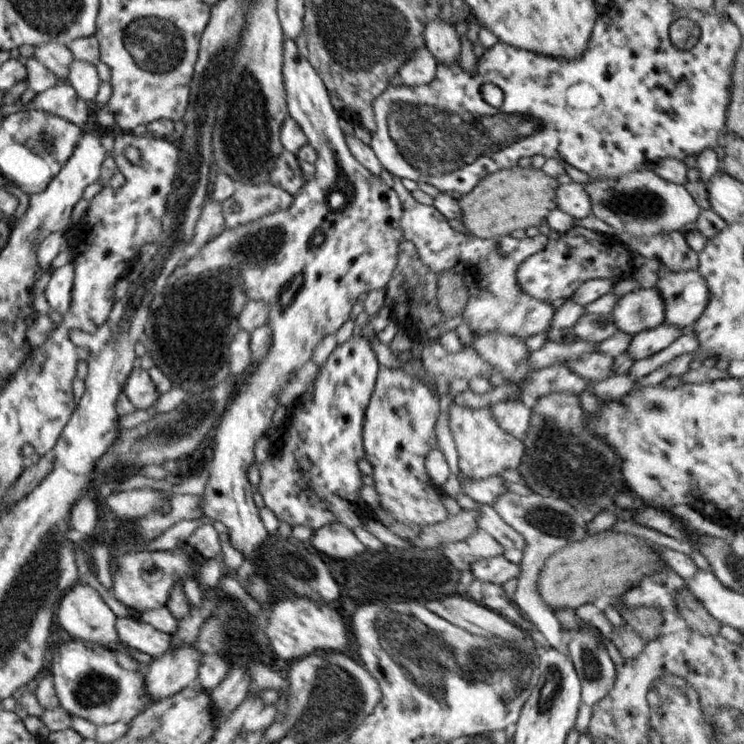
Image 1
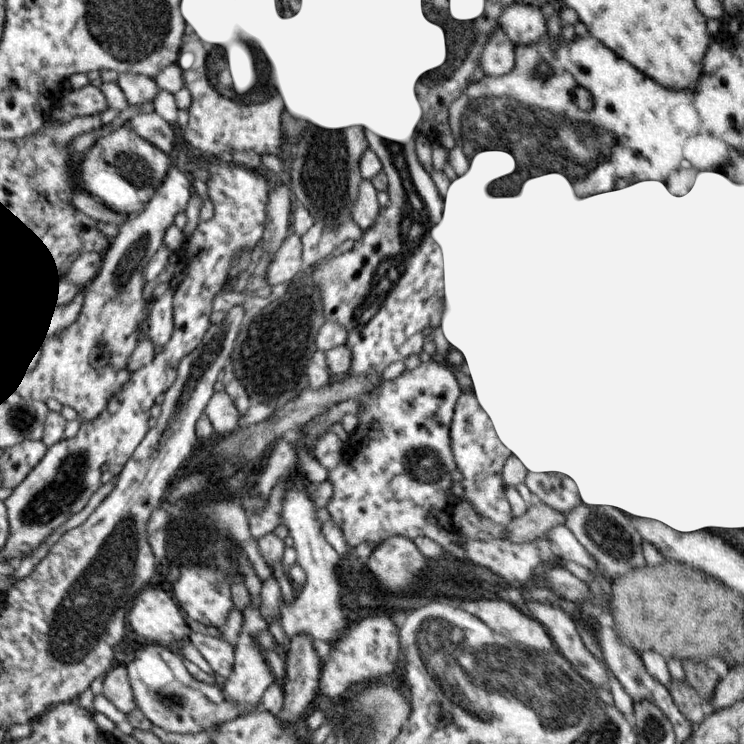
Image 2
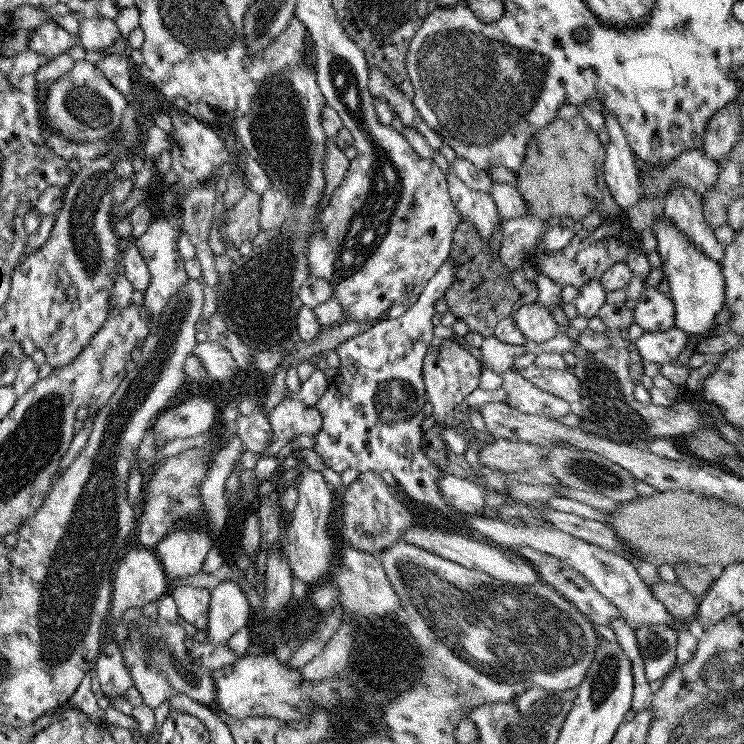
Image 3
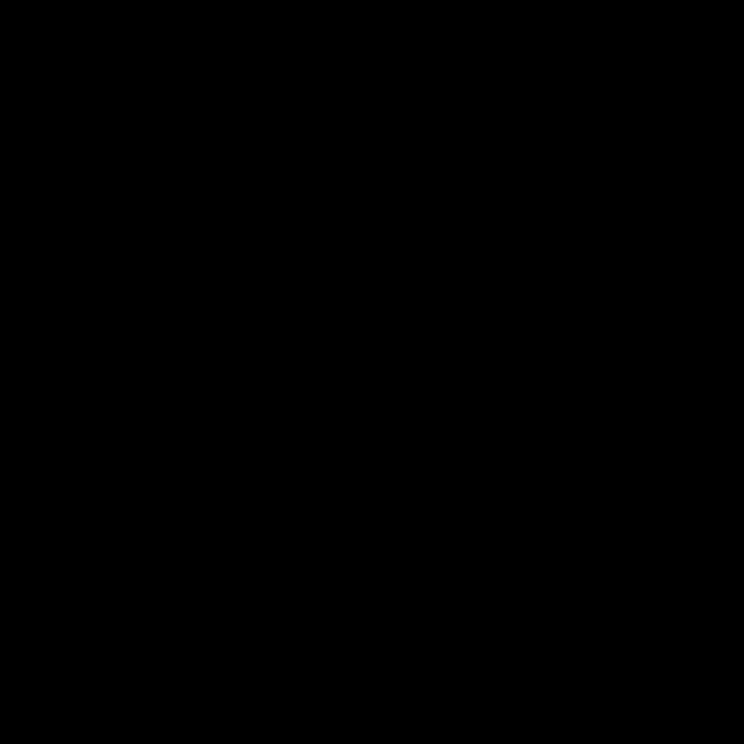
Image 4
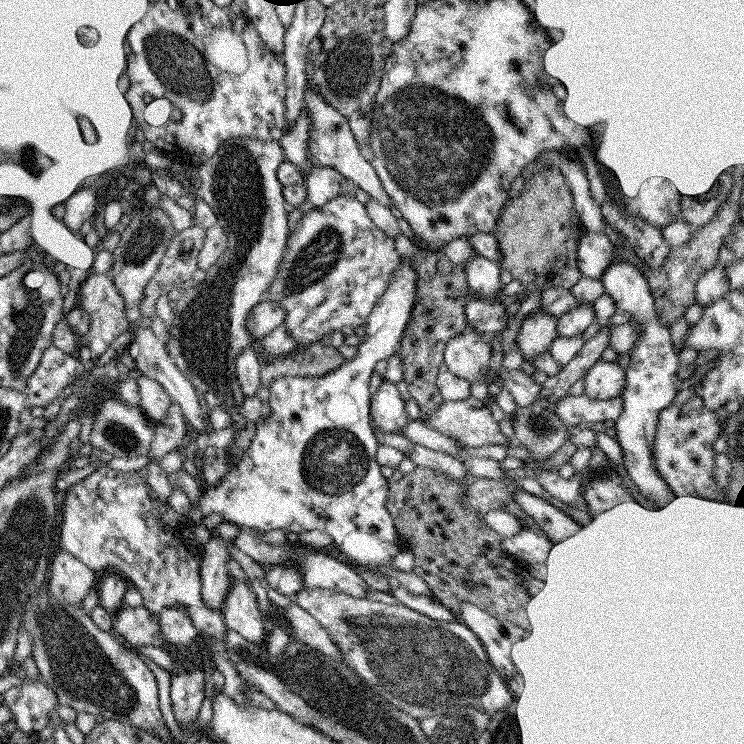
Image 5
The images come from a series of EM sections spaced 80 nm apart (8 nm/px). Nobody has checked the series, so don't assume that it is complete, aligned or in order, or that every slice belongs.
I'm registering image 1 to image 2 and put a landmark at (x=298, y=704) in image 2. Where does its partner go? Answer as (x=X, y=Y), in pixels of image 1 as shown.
(x=244, y=670)

